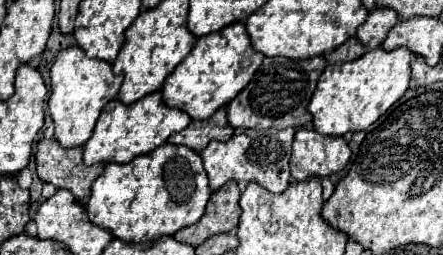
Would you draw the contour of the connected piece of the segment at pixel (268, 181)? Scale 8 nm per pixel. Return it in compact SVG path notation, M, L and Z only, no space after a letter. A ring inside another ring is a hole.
M246 129L238 135L234 135L230 141L210 141L208 147L200 153L204 161L204 169L210 179L210 189L218 191L228 181L244 181L244 183L258 183L270 193L282 193L290 185L290 149L294 141L296 129Z

